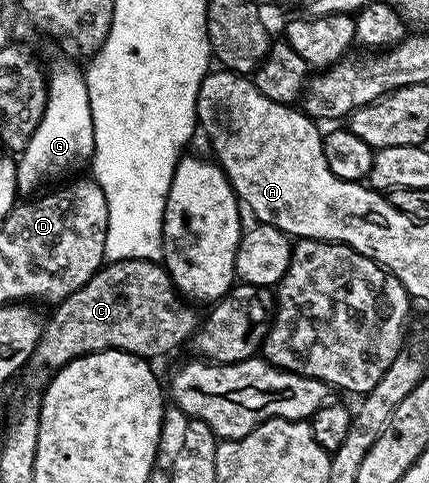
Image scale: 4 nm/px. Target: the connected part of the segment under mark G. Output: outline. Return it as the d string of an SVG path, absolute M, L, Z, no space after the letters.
M65 59L69 61L65 61L62 65L57 65L51 72L48 74L47 80L49 83L49 94L47 95L47 103L45 104L45 114L43 115L43 119L39 123L39 127L35 127L35 135L31 135L31 139L27 143L27 147L23 150L20 150L19 156L16 158L17 164L17 191L18 194L21 195L33 195L38 192L42 187L40 185L45 185L48 181L57 181L60 177L68 178L70 175L68 173L73 173L76 169L81 169L90 164L93 159L93 148L95 147L95 135L93 134L93 120L91 119L91 103L89 102L89 96L87 95L87 83L85 82L85 74L83 72L82 66L77 66L73 59Z

